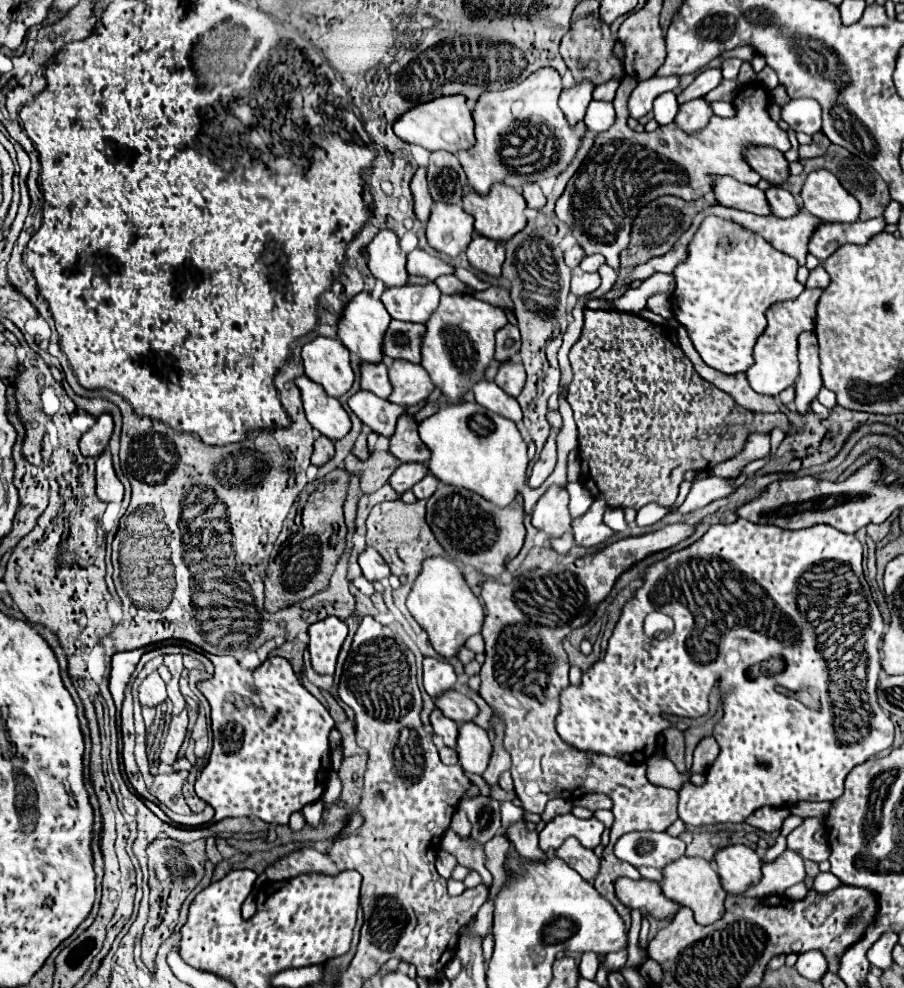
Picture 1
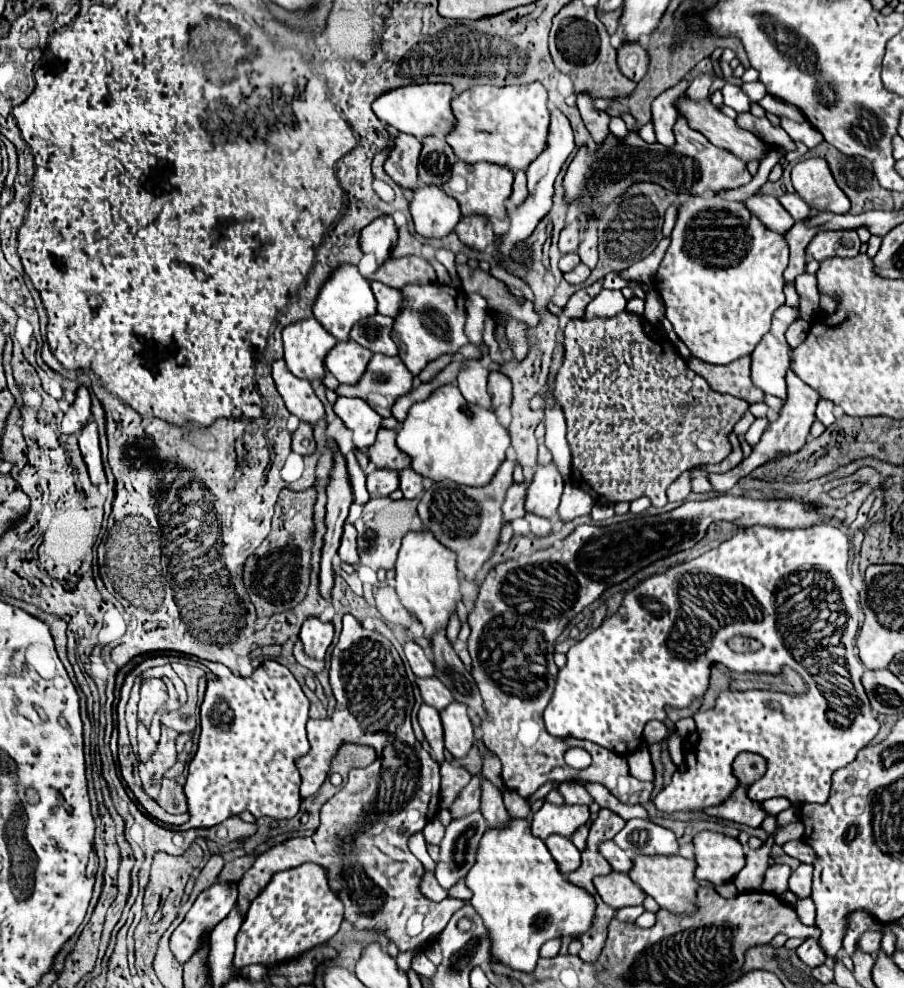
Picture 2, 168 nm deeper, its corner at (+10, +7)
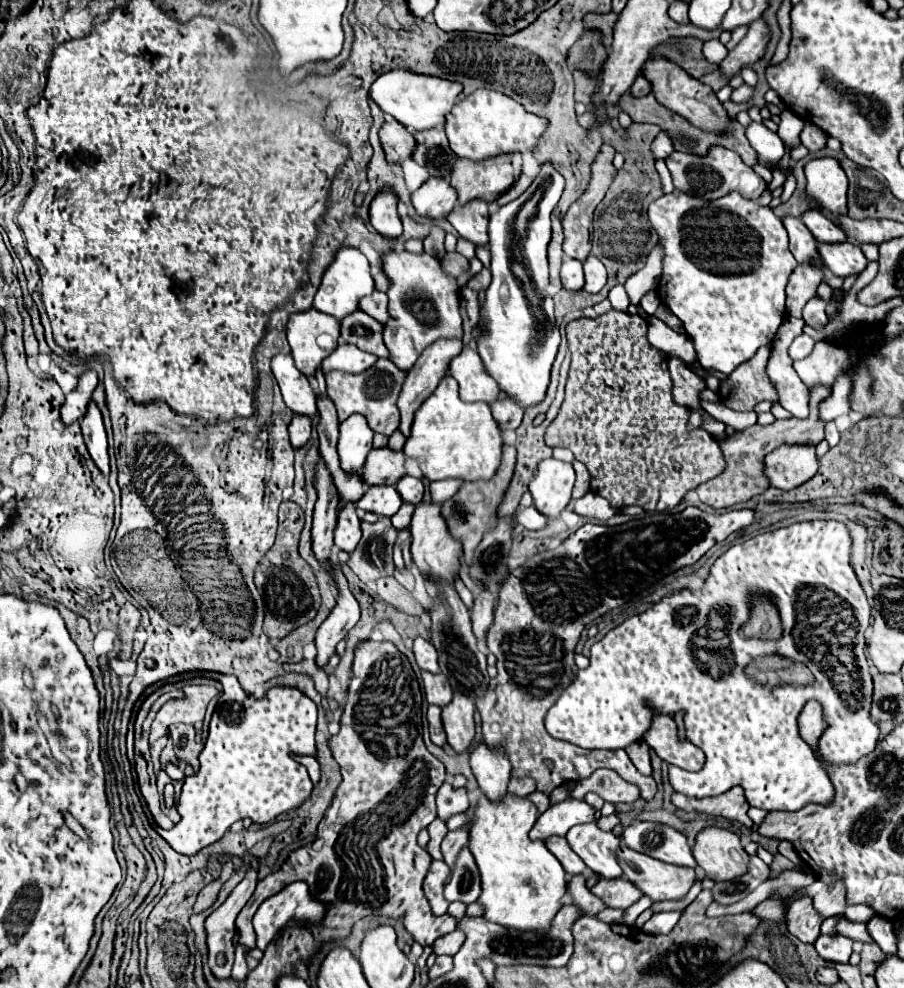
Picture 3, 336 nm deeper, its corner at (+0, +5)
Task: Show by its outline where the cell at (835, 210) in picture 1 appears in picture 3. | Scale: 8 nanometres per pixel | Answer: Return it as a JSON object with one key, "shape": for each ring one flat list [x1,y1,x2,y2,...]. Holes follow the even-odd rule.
{"shape":[[820,157,820,159,812,159,806,163,804,167,806,171,806,193,810,197,814,197,818,201,818,205,830,213,830,215,846,215,846,191,848,191,848,177,844,173,844,169,840,167,838,159,834,157]]}

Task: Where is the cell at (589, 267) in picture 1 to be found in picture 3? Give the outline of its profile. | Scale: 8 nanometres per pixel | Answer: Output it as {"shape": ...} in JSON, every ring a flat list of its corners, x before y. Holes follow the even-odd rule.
{"shape":[[564,257,562,269,560,269,560,279,562,279,562,289,568,293,578,293,584,289,584,273,582,273,582,263,570,257]]}

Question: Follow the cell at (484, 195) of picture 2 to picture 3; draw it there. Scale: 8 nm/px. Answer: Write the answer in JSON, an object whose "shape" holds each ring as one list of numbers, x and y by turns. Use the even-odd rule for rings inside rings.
{"shape":[[520,153,500,155,500,159,486,159,484,163,456,159,450,183,458,193,460,205,472,199,496,201,498,195,502,195,516,183,516,179,520,177,520,167,522,167]]}

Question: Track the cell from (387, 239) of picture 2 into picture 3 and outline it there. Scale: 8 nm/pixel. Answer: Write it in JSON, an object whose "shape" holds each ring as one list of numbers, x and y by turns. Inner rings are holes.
{"shape":[[384,187,384,191,378,191,370,203,370,221,374,229,390,239,402,233,402,221,398,217,396,205,398,205,398,195,390,187]]}

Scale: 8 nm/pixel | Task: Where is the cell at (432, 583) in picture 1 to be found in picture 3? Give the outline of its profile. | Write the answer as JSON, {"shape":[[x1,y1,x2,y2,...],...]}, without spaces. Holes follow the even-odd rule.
{"shape":[[418,503,412,517,412,557,416,567,428,577,438,575,454,583,454,575,460,567,458,557,462,553,462,543,454,539,448,531,446,521,442,519,442,505,440,503]]}

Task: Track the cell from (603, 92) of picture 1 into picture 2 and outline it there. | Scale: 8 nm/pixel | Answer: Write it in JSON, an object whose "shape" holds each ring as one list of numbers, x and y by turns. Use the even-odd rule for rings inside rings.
{"shape":[[578,93,578,111,594,139,594,143,602,143,608,135,608,123,610,123,610,115,606,111,598,111,594,107,594,99,588,93]]}

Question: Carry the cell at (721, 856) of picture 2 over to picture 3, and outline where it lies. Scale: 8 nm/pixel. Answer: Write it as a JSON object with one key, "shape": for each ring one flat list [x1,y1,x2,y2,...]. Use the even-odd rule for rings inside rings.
{"shape":[[704,827,696,835,692,855,712,881,728,881,742,875,750,859,740,843,740,837,718,827]]}

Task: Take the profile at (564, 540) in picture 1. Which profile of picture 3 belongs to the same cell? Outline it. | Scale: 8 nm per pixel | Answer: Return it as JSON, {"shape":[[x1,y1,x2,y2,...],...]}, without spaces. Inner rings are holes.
{"shape":[[526,507,526,509,516,509,514,519,526,527,526,529,542,529,546,525,546,517,536,509,536,507]]}

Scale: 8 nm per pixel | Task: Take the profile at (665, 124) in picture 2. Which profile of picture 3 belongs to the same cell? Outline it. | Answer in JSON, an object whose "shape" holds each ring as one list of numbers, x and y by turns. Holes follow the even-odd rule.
{"shape":[[658,133,658,137,656,137,654,143,652,143,652,157,654,157,654,161,666,159,672,151,674,151,674,149,672,149,672,141,668,139,668,135]]}

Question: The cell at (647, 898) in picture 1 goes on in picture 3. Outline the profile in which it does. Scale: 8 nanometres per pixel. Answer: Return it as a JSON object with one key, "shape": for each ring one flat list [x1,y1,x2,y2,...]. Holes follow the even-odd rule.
{"shape":[[622,877,600,879,590,891,596,897,600,897,606,907,612,907,612,909,628,909,632,903,636,903,642,897,642,893,636,889,636,885]]}

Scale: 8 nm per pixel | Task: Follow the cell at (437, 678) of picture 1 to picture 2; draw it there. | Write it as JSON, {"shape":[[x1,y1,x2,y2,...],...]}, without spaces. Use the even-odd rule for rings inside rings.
{"shape":[[408,641,404,645,404,653,406,653,406,659,408,659,408,663,410,663,416,677,432,677,434,675,434,665,424,655,420,645,416,645,414,641]]}

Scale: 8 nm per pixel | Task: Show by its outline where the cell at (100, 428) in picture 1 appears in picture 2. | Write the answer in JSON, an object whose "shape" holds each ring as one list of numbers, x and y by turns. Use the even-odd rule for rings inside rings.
{"shape":[[80,387,78,393,76,393,74,405,64,415,64,421,62,421,60,429,62,429,64,435,74,435,74,433,78,433,78,429,82,429,82,425,90,423,90,417,92,417,90,391,86,387]]}

